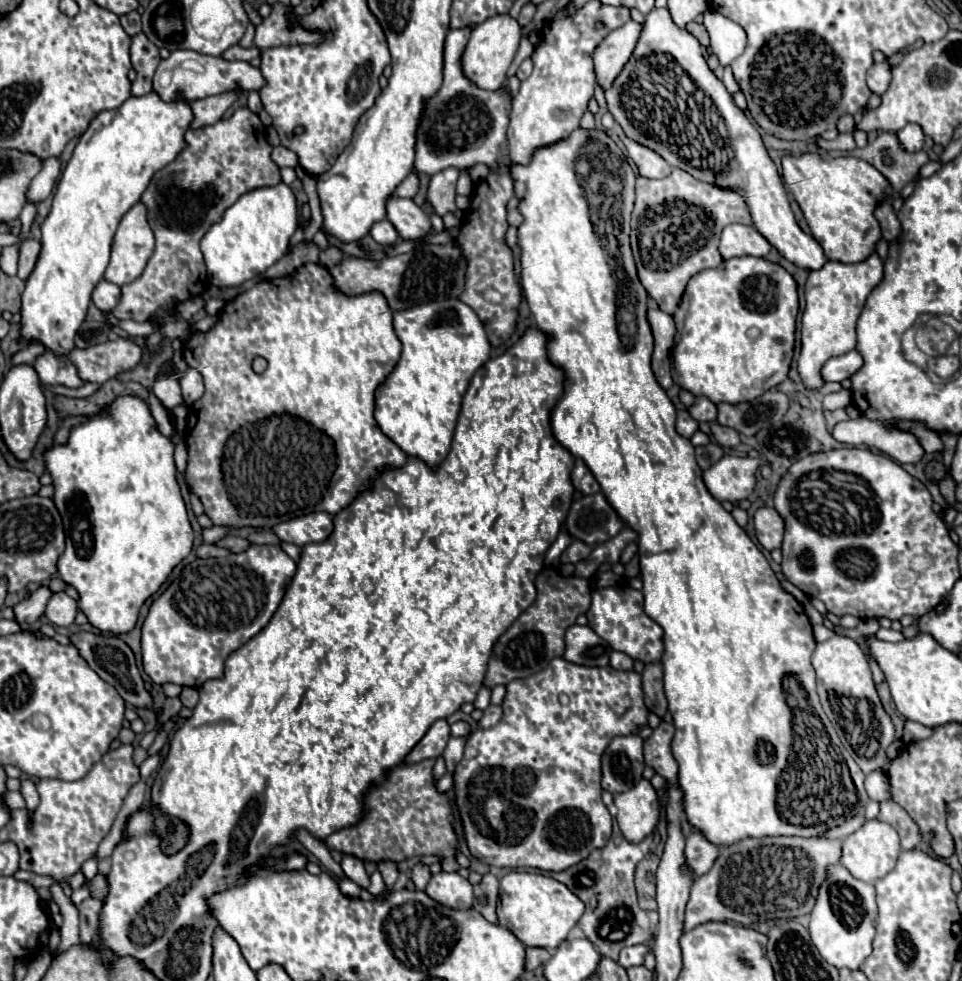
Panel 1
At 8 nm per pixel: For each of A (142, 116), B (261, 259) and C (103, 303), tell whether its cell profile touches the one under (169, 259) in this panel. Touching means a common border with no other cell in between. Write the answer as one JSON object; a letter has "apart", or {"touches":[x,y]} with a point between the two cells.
{"A":{"touches":[167,163]},"B":{"touches":[220,219]},"C":{"touches":[118,300]}}

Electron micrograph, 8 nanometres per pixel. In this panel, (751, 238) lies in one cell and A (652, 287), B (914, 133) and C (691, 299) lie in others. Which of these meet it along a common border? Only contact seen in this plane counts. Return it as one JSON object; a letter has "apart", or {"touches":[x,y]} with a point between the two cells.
{"A":{"touches":[722,230]},"B":"apart","C":{"touches":[745,255]}}

